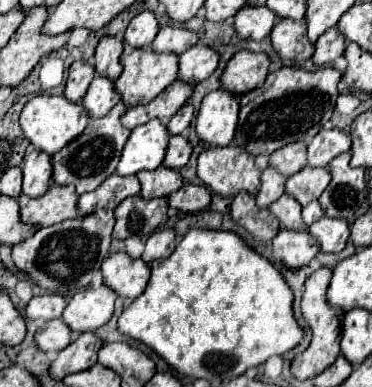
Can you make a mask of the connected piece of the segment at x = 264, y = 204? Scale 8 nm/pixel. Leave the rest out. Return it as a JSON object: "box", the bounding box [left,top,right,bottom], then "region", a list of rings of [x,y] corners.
{"box":[255,168,285,208],"region":[[[265,168],[261,174],[261,190],[255,198],[259,208],[269,208],[269,204],[273,204],[277,198],[283,196],[283,186],[285,186],[285,176],[281,176],[279,172],[275,172],[273,168]]]}

